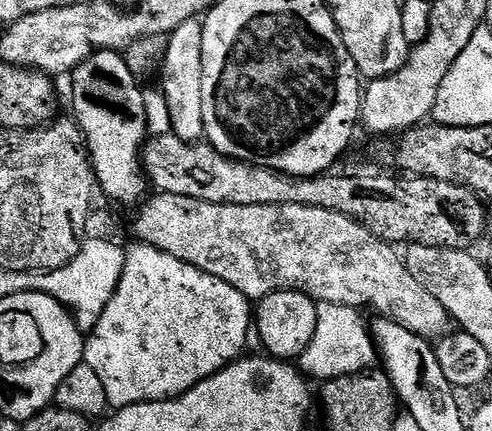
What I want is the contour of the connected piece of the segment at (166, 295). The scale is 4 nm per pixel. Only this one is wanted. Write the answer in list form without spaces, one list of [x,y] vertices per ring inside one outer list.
[[[136,241],[133,244],[132,248],[130,246],[127,248],[124,256],[122,277],[118,281],[104,312],[91,324],[92,332],[90,330],[87,332],[84,341],[83,362],[88,363],[90,369],[94,369],[94,373],[98,373],[98,377],[102,381],[102,389],[106,389],[108,402],[116,409],[129,407],[132,403],[153,403],[159,399],[175,399],[184,391],[190,390],[196,383],[201,383],[206,376],[222,370],[227,363],[239,359],[245,354],[244,346],[248,343],[248,331],[250,335],[250,328],[254,323],[253,304],[238,289],[234,289],[234,285],[230,285],[186,261],[178,261],[178,257],[172,257],[170,253],[154,249],[148,243]]]

